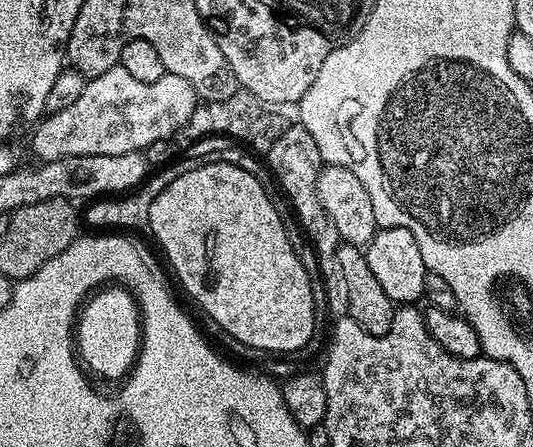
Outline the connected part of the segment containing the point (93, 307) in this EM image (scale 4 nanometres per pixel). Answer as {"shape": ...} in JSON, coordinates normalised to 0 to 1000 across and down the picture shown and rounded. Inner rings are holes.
{"shape":[[[205,638],[176,653],[163,676],[143,725],[143,767],[154,774],[150,794],[171,830],[225,850],[244,821],[248,828],[265,774],[265,716],[253,669],[240,647]]]}

